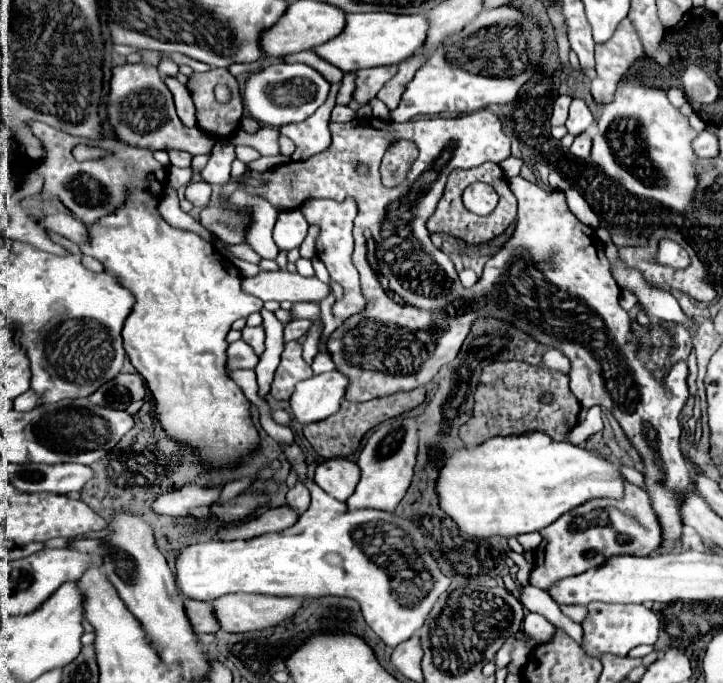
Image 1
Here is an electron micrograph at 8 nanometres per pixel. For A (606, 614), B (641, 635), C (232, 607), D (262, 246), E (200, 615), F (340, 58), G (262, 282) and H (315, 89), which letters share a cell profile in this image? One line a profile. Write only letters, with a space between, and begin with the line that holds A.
A B
C
D
E
F
G
H

